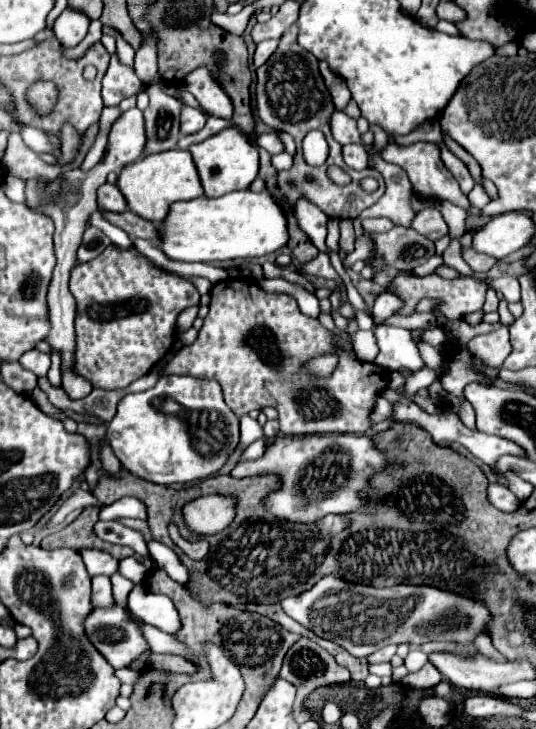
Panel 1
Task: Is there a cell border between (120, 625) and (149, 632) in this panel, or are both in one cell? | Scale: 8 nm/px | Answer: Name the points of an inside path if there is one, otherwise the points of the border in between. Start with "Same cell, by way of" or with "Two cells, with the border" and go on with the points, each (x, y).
Two cells, with the border (123, 608), (127, 617), (139, 625), (139, 629), (141, 629), (149, 649)

